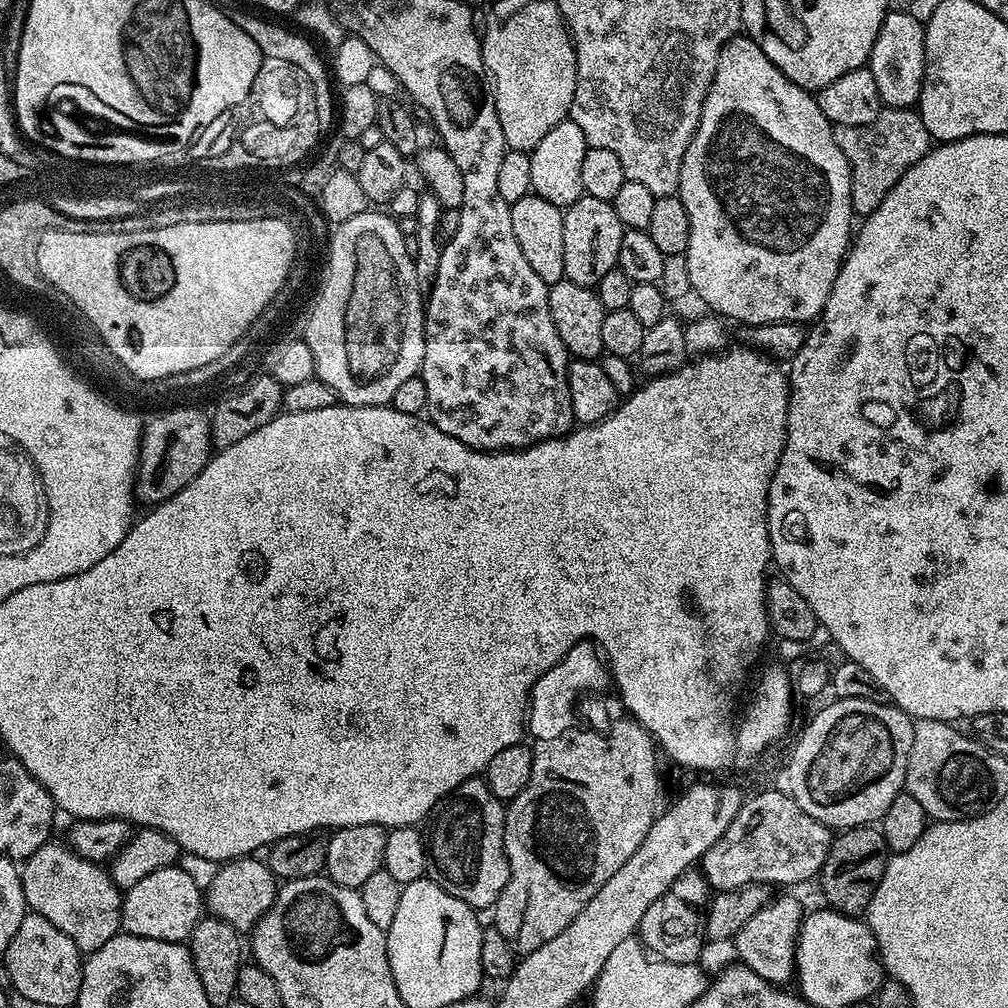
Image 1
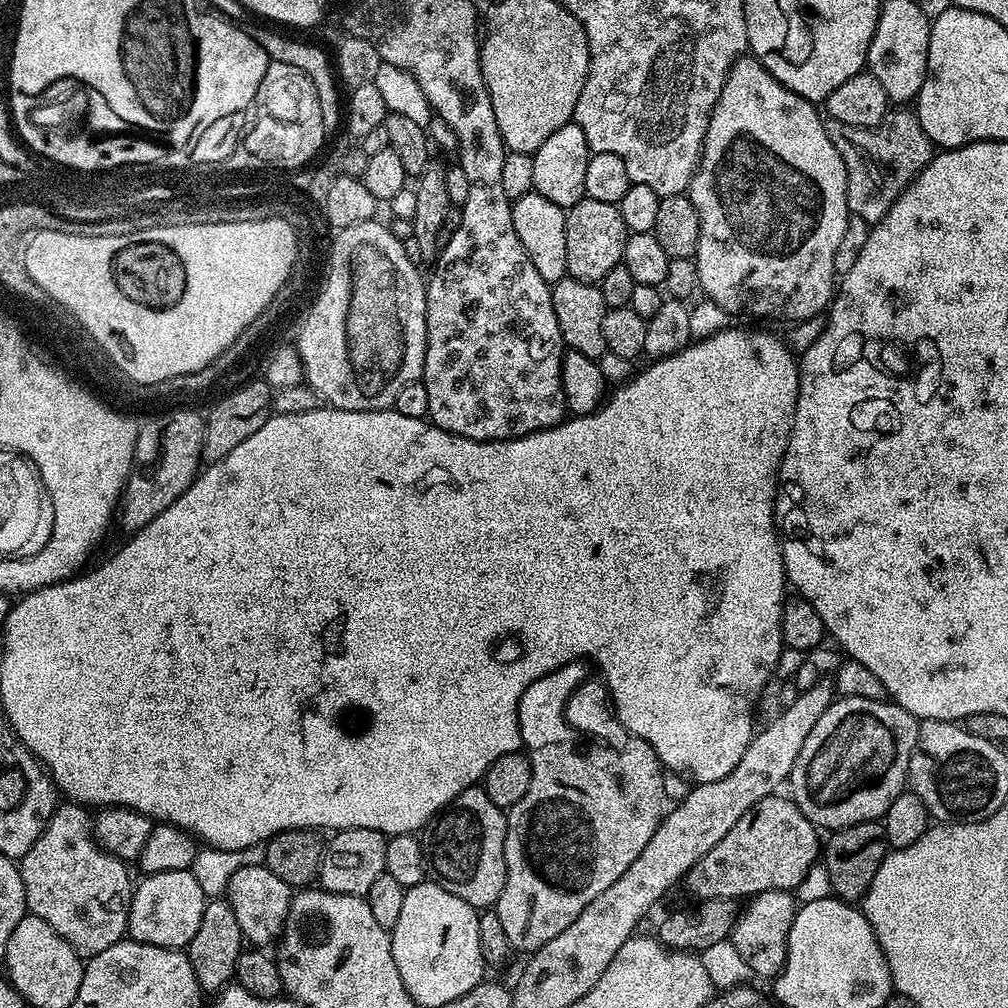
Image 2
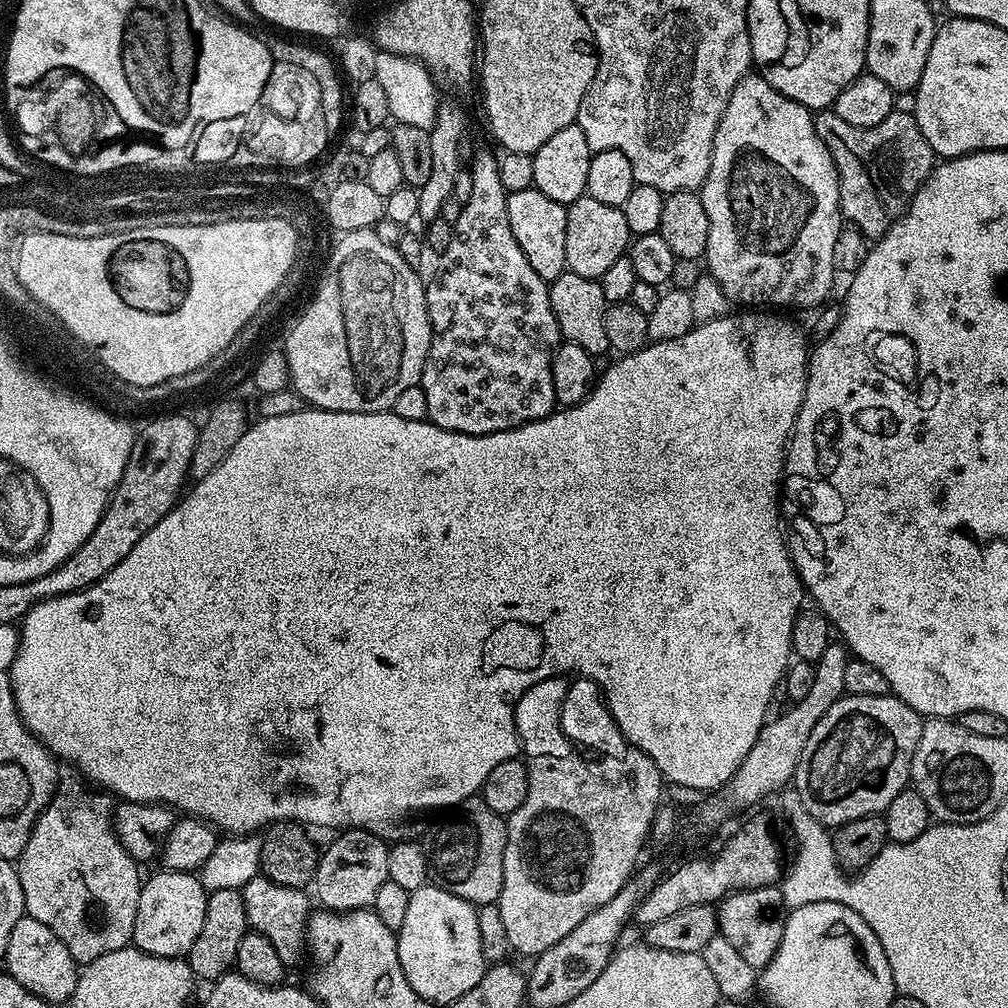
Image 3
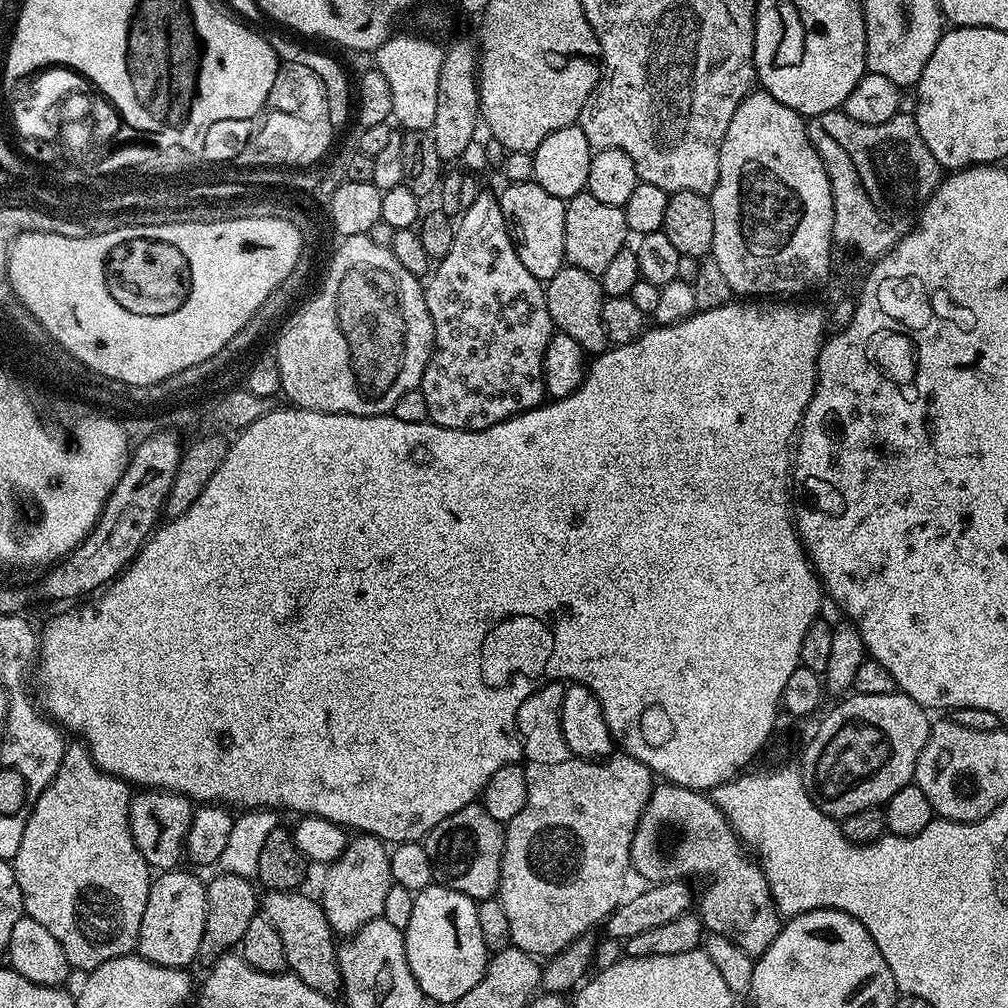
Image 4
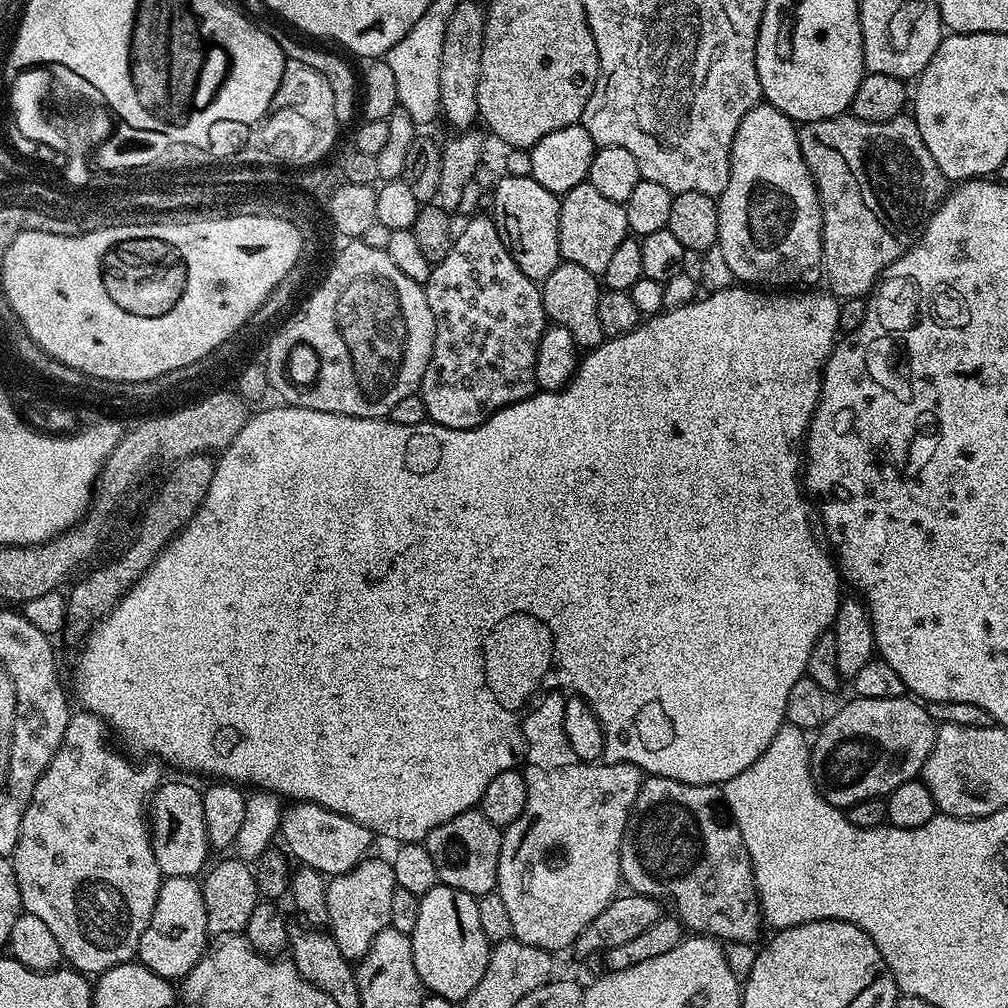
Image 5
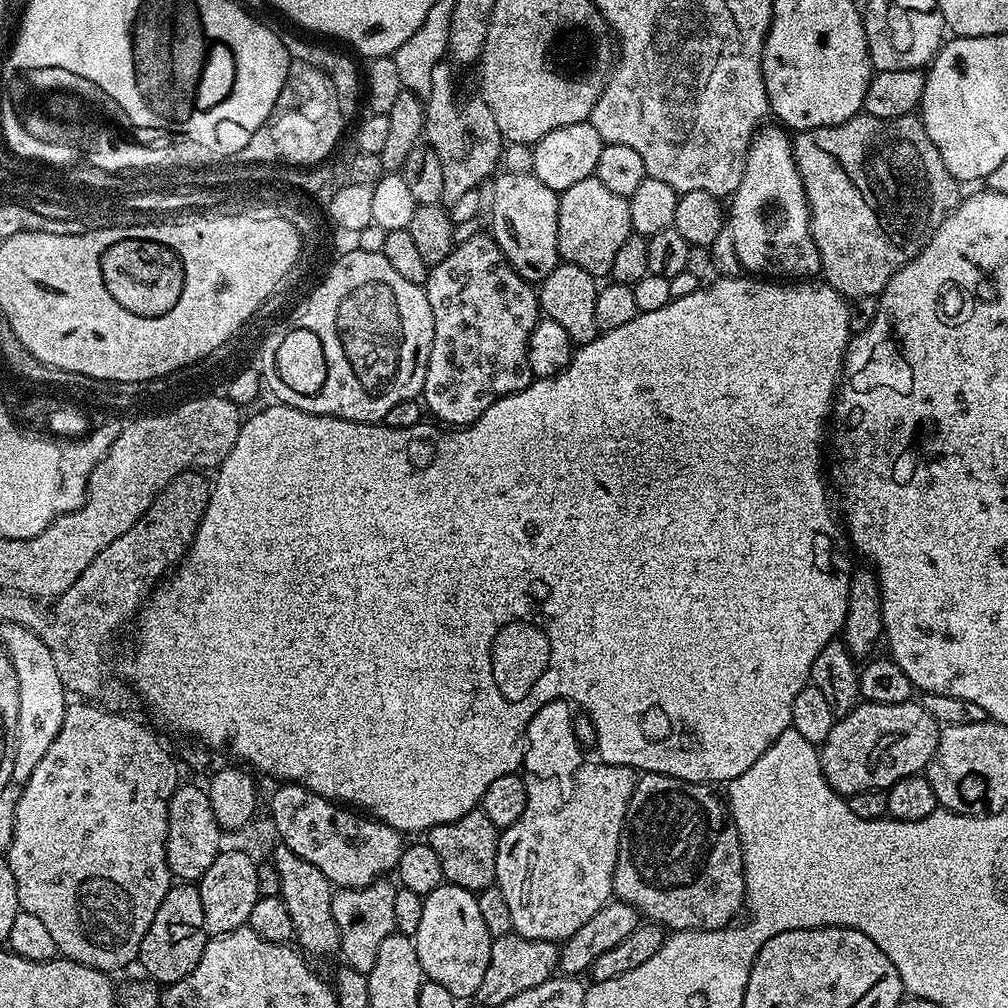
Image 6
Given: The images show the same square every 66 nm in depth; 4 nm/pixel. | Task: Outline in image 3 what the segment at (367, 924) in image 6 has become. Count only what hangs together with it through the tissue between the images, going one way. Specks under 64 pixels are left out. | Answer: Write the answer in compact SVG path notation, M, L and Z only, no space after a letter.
M350 828L339 833L340 836L328 849L319 853L314 889L325 909L334 912L357 912L360 908L371 909L382 882L388 880L386 858L389 845L380 836L370 834L361 828Z

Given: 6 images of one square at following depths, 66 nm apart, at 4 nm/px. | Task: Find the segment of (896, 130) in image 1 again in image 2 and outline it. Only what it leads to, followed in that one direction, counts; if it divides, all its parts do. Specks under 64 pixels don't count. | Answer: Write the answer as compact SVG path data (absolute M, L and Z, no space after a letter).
M890 110L873 128L846 126L846 122L834 119L827 121L828 137L838 150L842 162L846 166L848 179L848 210L853 217L865 220L868 226L876 224L894 206L894 202L907 190L908 185L916 179L917 174L924 169L933 158L934 145L926 130L922 130L920 120L912 110Z

